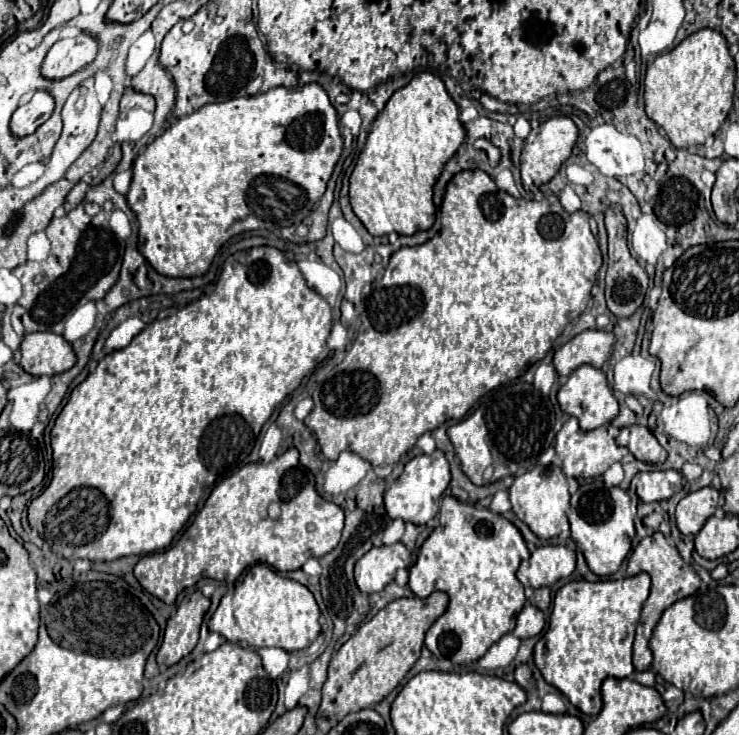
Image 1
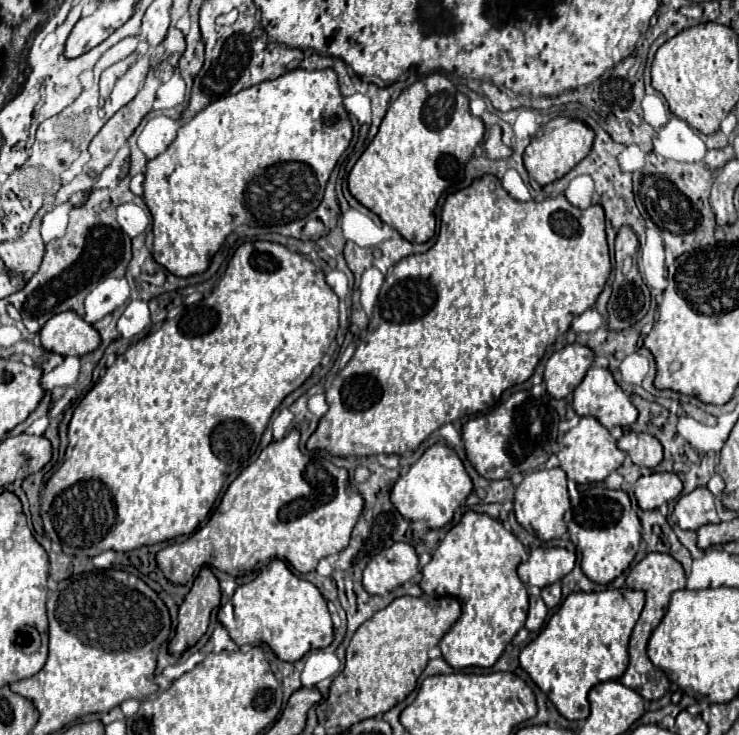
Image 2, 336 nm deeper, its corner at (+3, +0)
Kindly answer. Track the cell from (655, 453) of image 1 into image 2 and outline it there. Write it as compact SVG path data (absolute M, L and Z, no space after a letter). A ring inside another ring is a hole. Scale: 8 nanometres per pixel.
M628 432L618 440L618 448L628 452L636 466L656 468L662 462L662 444L650 434Z

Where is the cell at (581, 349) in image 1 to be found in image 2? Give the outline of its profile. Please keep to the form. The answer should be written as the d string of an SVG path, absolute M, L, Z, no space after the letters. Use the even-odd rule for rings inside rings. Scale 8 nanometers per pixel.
M568 344L554 352L546 362L544 382L548 394L554 398L564 398L570 394L578 382L582 382L586 370L594 364L594 352L582 344Z

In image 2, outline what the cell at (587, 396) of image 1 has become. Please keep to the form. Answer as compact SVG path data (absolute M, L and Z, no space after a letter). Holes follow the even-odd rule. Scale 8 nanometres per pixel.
M592 366L576 386L572 408L578 416L596 418L608 430L614 426L630 426L638 418L630 396L614 382L610 370L598 366Z

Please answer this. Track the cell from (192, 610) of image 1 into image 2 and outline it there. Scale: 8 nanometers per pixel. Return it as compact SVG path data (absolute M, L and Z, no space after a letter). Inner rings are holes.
M202 568L192 590L178 610L176 634L168 644L170 654L182 654L192 648L208 628L210 612L220 604L220 586L210 568Z

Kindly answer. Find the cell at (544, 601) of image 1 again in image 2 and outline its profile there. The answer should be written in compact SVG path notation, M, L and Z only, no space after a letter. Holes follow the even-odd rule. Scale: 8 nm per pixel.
M556 582L554 586L544 586L544 588L542 588L542 592L540 592L540 596L542 596L542 600L546 602L546 606L548 606L548 608L554 608L554 606L560 602L560 598L562 598L560 582Z

